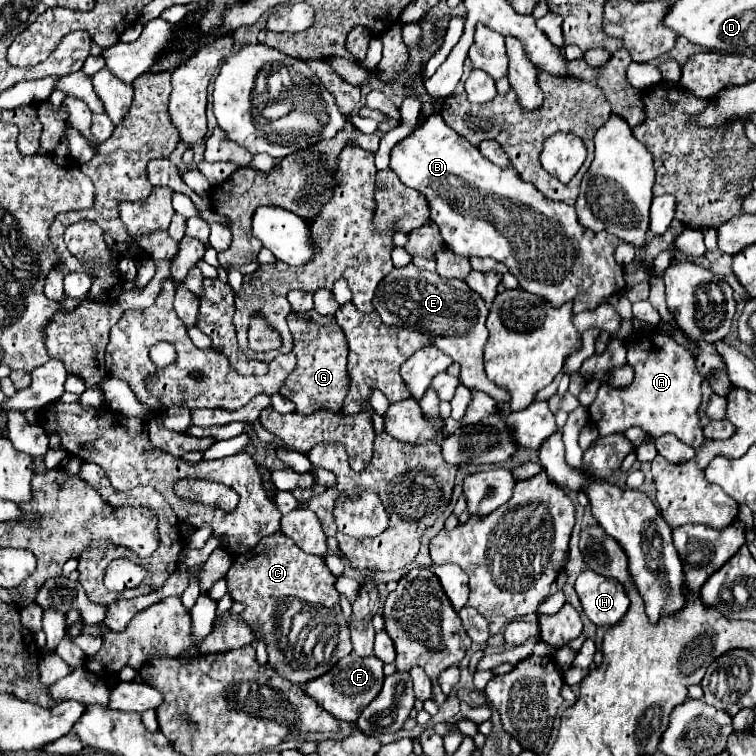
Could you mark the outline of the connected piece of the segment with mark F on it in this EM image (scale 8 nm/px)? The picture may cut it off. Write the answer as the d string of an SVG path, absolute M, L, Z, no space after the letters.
M354 653L346 655L344 659L340 659L334 669L330 669L326 675L312 679L310 683L306 683L304 691L314 697L322 707L326 707L328 713L332 713L336 719L346 721L346 723L356 723L358 715L378 697L378 691L382 691L382 683L384 683L384 663L370 655L370 657L358 657Z

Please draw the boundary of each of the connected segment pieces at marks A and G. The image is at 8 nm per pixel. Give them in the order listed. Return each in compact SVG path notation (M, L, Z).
M662 337L660 345L628 345L628 361L636 371L634 381L626 389L608 389L608 385L600 385L596 399L588 407L600 437L624 433L630 427L640 427L648 431L652 437L672 433L682 443L694 449L706 443L698 419L698 407L702 403L700 385L704 377L698 373L694 357L686 353L686 349L680 343Z
M314 309L306 315L296 315L292 311L288 315L288 327L294 337L292 353L296 355L296 367L286 377L286 383L282 383L282 391L278 393L290 399L296 405L296 413L302 415L310 415L318 409L340 411L350 387L350 375L346 369L348 343L334 315L320 315Z

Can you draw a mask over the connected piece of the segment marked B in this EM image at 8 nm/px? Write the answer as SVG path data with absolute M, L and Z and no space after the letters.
M430 115L422 127L412 131L406 139L396 143L390 157L390 169L398 179L416 191L420 191L430 205L430 219L440 227L440 233L450 251L462 257L492 257L506 265L506 269L518 279L520 287L528 293L540 295L560 307L566 301L574 301L574 313L596 309L610 295L618 291L616 277L622 275L622 267L614 259L614 251L620 243L610 233L594 233L578 223L572 205L546 199L532 183L524 183L518 171L510 165L506 169L488 161L476 145L466 141L454 129L450 129L440 115Z

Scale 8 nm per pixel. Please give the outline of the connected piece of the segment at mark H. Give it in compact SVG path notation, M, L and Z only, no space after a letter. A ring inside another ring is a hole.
M586 569L578 575L574 589L580 597L584 615L598 627L616 625L628 611L630 599L616 579Z

